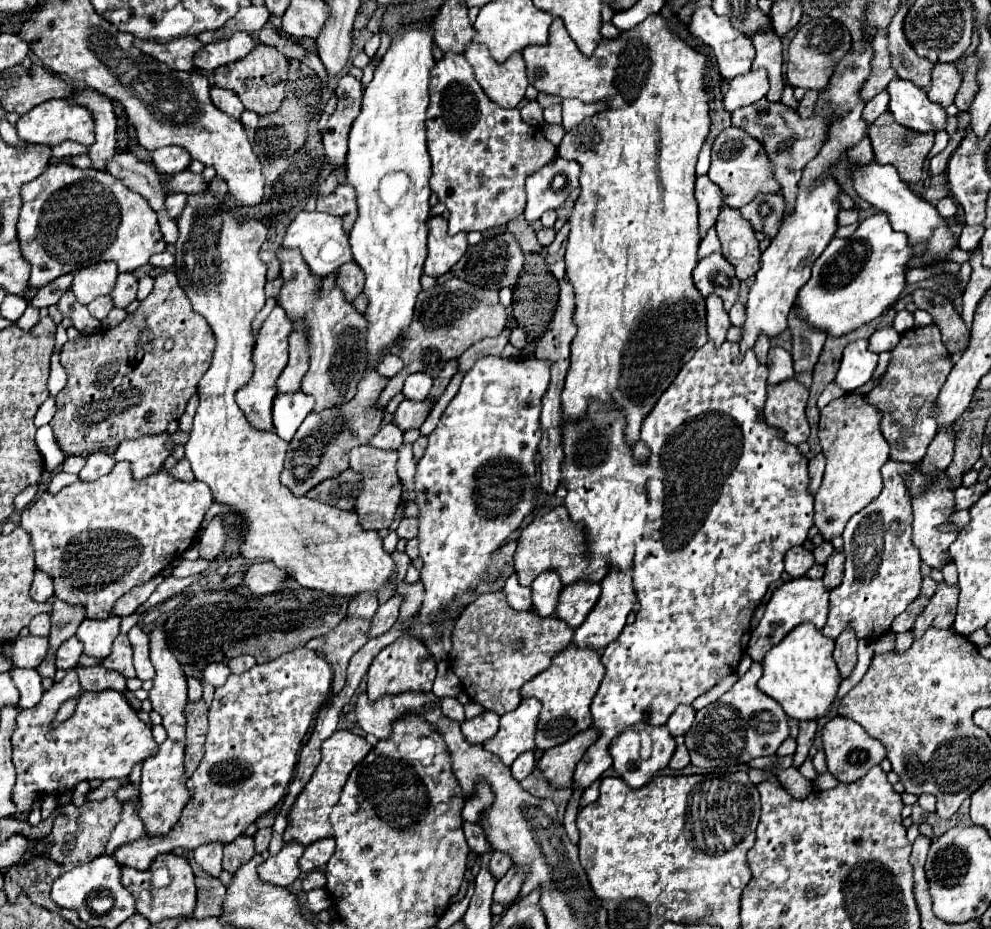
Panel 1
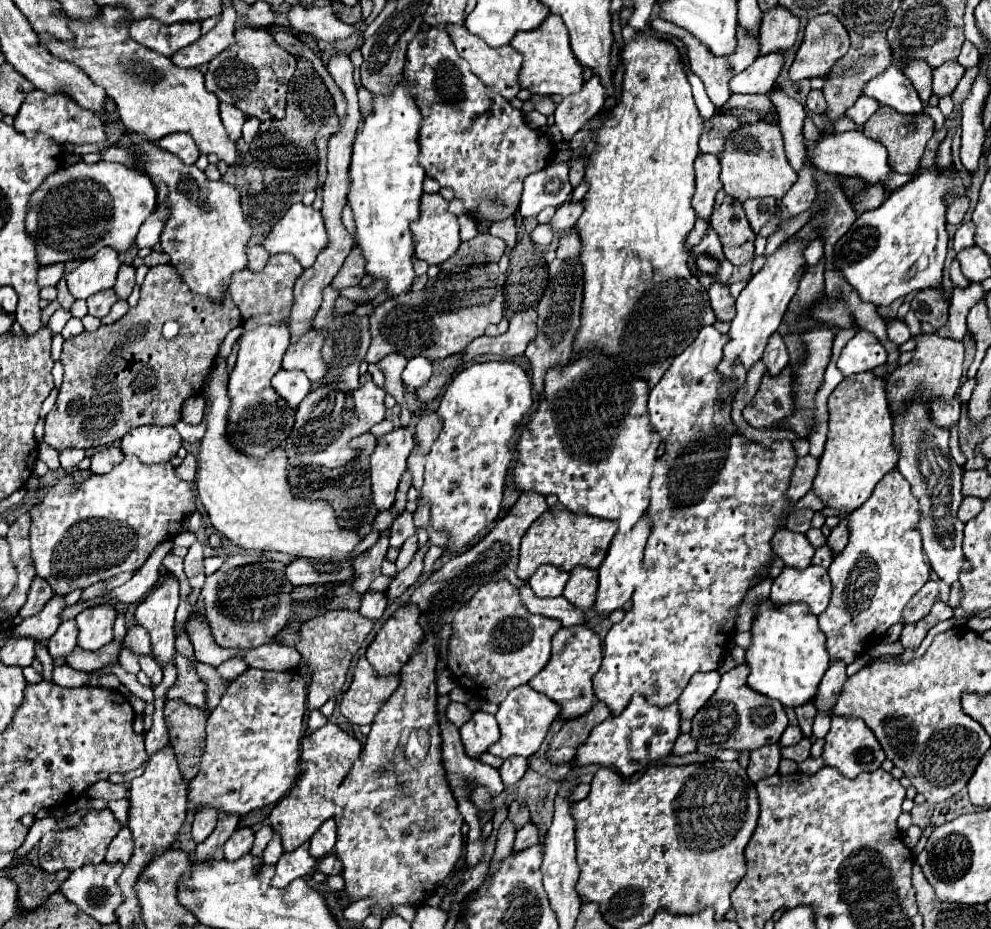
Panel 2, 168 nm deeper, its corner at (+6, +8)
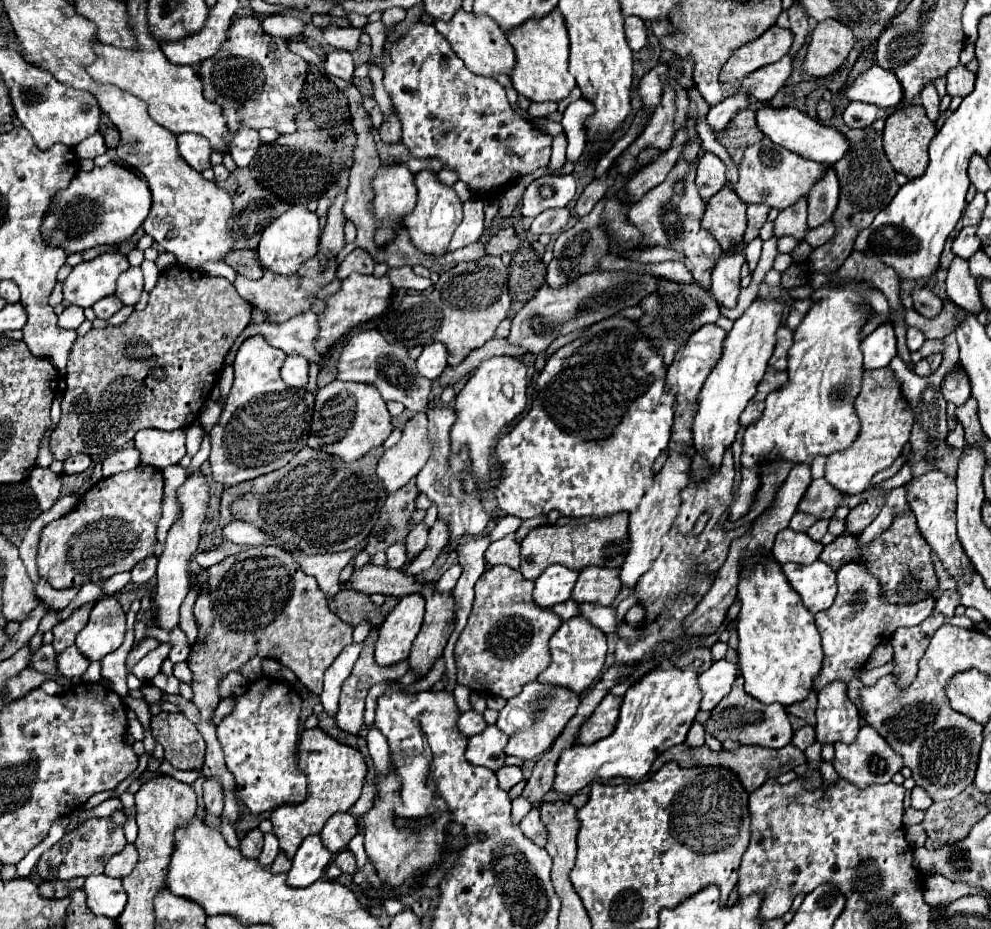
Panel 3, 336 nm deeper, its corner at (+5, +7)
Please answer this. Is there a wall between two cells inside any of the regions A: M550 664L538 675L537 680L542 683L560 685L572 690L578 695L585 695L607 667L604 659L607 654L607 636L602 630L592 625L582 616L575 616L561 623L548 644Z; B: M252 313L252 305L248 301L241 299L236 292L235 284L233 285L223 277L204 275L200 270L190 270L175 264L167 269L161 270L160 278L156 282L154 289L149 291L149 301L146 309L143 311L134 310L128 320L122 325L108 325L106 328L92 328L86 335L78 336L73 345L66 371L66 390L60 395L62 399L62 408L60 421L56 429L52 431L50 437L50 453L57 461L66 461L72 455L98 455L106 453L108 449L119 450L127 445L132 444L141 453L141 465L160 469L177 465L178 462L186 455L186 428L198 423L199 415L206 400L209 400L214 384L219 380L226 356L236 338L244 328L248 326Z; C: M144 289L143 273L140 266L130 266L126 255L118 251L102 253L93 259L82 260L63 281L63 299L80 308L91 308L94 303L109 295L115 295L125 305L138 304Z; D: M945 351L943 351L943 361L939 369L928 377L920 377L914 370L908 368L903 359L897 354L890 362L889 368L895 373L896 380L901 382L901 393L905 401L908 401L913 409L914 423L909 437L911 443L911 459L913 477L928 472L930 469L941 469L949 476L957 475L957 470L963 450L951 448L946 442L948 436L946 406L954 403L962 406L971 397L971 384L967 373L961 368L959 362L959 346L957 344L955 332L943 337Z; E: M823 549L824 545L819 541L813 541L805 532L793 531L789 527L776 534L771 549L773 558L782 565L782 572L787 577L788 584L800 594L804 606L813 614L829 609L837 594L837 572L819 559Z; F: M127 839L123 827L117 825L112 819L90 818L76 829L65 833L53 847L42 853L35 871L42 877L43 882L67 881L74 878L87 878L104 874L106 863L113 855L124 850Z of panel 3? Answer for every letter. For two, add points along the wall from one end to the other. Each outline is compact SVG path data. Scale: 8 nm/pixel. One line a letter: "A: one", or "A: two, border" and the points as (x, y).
A: one
B: two, border (185, 430), (142, 428), (134, 434), (131, 443)
C: two, border (131, 266), (116, 279), (115, 294)
D: two, border (957, 362), (955, 367), (943, 378), (940, 388), (941, 394), (947, 403)
E: two, border (818, 559), (809, 563), (790, 561), (782, 565)
F: one

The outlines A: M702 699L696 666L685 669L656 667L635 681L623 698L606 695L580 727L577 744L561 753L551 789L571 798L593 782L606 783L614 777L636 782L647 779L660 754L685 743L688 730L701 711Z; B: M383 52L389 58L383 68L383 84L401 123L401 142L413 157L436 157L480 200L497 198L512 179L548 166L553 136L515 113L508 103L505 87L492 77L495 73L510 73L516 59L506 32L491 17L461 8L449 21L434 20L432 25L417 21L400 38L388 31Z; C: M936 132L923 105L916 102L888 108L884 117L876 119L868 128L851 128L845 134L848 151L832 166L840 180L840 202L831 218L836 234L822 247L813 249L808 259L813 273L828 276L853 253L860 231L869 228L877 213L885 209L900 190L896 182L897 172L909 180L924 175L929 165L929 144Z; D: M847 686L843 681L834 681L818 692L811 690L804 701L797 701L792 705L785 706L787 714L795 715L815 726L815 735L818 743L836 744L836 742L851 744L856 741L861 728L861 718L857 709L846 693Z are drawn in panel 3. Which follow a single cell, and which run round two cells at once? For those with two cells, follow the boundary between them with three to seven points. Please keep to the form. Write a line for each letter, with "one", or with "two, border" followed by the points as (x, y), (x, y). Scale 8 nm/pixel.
A: two, border (623, 698), (612, 731), (600, 740), (589, 744), (577, 744)
B: two, border (433, 24), (433, 27), (445, 38), (451, 50), (472, 72), (483, 76), (491, 76)
C: two, border (895, 108), (885, 118), (882, 132), (882, 147), (889, 163), (897, 171)
D: two, border (817, 692), (814, 711), (816, 717), (815, 726)

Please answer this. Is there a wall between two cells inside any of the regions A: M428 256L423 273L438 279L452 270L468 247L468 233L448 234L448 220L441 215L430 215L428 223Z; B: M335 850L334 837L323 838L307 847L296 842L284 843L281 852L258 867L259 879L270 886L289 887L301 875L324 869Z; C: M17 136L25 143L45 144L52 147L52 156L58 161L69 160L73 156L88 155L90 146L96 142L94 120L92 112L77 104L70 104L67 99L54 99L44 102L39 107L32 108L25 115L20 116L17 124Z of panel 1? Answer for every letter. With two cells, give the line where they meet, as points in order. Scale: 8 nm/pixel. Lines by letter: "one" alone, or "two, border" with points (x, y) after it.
A: one
B: two, border (305, 847), (299, 859), (299, 866), (303, 874)
C: two, border (52, 147), (68, 140), (89, 147)

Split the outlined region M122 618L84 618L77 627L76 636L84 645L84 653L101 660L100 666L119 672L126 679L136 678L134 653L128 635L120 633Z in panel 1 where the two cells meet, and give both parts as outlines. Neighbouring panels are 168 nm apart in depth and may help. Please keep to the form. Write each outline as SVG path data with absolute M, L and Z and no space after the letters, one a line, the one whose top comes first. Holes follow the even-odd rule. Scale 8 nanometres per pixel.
M114 615L106 620L85 617L76 631L77 638L84 645L84 653L101 661L107 658L120 633L121 622L122 618Z
M119 633L114 640L111 654L101 661L100 666L119 672L126 679L136 678L134 653L128 635Z

